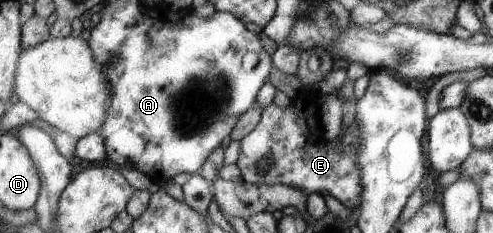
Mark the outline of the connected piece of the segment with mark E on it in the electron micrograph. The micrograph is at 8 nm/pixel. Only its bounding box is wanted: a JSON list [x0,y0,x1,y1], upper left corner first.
[237,103,360,210]

